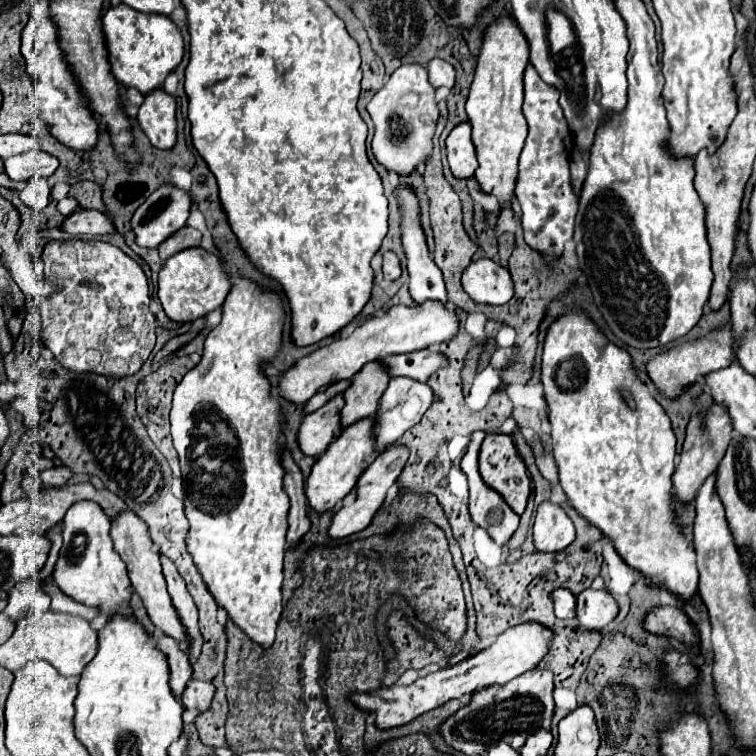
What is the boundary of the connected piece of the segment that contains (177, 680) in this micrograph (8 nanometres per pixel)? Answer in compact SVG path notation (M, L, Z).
M159 637L157 639L159 649L167 653L169 657L169 669L171 669L171 689L175 693L175 699L179 701L189 679L193 677L193 667L189 661L189 655L179 647L179 643L173 637Z

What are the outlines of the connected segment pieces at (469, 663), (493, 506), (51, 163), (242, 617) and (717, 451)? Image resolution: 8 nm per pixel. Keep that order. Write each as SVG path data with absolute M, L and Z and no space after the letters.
M519 623L517 627L511 627L505 633L501 633L489 649L457 665L429 673L411 685L393 685L393 687L381 687L373 693L355 693L351 699L361 709L375 713L377 717L375 723L379 729L405 725L411 719L447 703L449 699L469 695L473 691L479 691L495 683L507 683L509 679L535 669L537 663L547 655L551 641L553 641L553 631L549 631L549 627L541 627L541 623Z
M475 431L471 437L471 443L467 447L467 453L461 459L461 469L469 479L469 511L471 511L471 519L475 521L475 525L483 527L491 539L499 545L505 545L509 541L509 537L515 533L515 529L519 527L519 515L511 511L511 507L505 503L505 499L501 499L501 495L497 495L497 491L493 491L491 487L485 487L485 481L481 479L479 471L477 471L477 455L479 455L479 447L485 439L485 431Z
M33 149L21 155L13 155L5 161L5 173L15 181L49 177L57 167L59 167L59 159L43 149Z
M219 255L219 259L225 269L229 269L231 291L223 303L221 323L213 327L205 339L201 361L187 371L173 393L171 435L183 473L185 517L189 519L187 549L215 601L225 607L229 617L255 643L269 647L275 641L277 621L283 611L281 583L287 549L289 497L283 489L285 469L281 463L285 415L281 403L271 395L271 381L265 375L265 365L281 351L285 309L279 293L235 271L235 265L223 255Z
M717 403L709 409L705 419L701 419L699 415L691 417L691 421L687 425L687 439L685 439L685 445L683 445L683 451L681 451L681 461L679 461L673 477L671 477L671 481L673 481L673 499L677 499L681 503L693 501L695 493L699 491L699 487L703 485L707 475L711 475L719 467L719 463L725 455L725 449L731 441L731 431L733 431L731 421L729 421L725 409Z

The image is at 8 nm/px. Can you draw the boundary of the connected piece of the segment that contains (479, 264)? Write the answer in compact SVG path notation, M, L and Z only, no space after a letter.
M477 259L463 271L463 289L475 303L505 305L513 297L511 273L491 259Z

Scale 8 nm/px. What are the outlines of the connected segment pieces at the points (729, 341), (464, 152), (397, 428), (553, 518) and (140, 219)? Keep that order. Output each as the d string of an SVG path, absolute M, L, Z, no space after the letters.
M717 329L715 333L709 333L707 337L693 341L693 343L685 343L685 345L677 345L673 349L669 349L669 353L661 353L655 359L649 361L647 365L647 373L651 377L651 381L655 383L657 389L661 389L667 397L675 397L681 393L681 389L689 383L693 383L699 375L707 375L711 371L723 369L731 363L735 351L733 351L733 335L727 333L725 329Z
M469 121L459 123L449 133L445 145L447 145L447 159L449 159L451 173L457 179L473 177L473 173L479 167L479 163L477 163L475 145L471 141L471 123Z
M391 379L387 391L381 397L381 405L377 409L377 427L375 427L375 437L377 437L377 451L383 451L387 445L395 443L407 429L417 425L429 405L433 403L433 389L427 383L417 383L417 379Z
M549 501L541 503L537 507L533 525L535 549L543 553L563 551L573 539L575 539L575 527L573 521L567 517L567 513L559 505L553 505Z
M161 185L131 219L137 245L147 249L159 247L169 235L187 223L189 207L191 197L187 193L173 185Z

